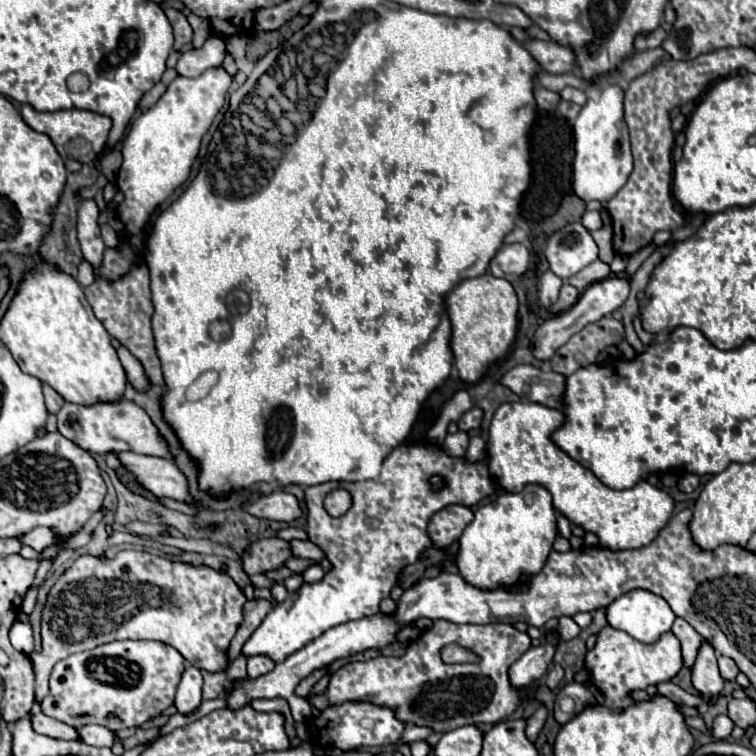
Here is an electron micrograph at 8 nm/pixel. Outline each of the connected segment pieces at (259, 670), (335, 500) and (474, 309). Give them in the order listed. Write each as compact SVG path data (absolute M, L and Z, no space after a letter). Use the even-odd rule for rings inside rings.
M266 656L248 658L248 676L252 680L262 676L262 674L268 674L270 670L274 670L274 662L270 662L270 658L266 658Z
M332 490L324 498L324 508L330 516L346 514L346 510L350 508L350 494L346 494L346 490Z
M486 272L484 276L478 278L470 278L460 282L454 290L448 292L448 296L444 298L444 306L446 306L446 314L450 320L450 350L454 354L454 364L458 368L460 380L474 384L478 382L490 368L490 364L498 362L500 358L506 356L506 352L510 350L514 338L516 338L516 326L518 326L518 296L512 288L512 284L508 280L502 278L494 278L490 272Z

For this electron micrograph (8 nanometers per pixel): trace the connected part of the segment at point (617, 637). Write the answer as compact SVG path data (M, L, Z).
M606 626L598 632L594 648L586 652L584 668L588 670L590 680L598 688L598 692L610 702L610 706L618 708L622 704L622 698L628 696L632 690L646 690L648 686L668 682L680 672L682 668L680 642L672 632L666 632L658 642L642 644L628 636L626 632Z

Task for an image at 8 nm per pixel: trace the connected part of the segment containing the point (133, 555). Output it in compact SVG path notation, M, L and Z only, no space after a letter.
M122 550L116 554L116 558L82 554L50 588L40 620L42 650L28 654L34 668L36 702L42 702L42 698L48 696L48 678L56 662L68 658L74 652L92 650L114 640L158 640L174 646L192 666L200 670L226 670L226 650L242 622L244 602L246 598L242 590L228 574L204 564L192 566L186 562L172 562L144 550Z

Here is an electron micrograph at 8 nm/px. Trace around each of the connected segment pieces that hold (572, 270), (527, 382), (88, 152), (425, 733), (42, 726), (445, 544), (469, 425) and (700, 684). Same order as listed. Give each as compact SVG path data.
M574 222L550 236L544 248L544 258L550 270L566 280L598 260L598 246L590 232L580 222Z
M516 366L504 374L502 384L532 402L560 412L564 410L566 376L558 372L544 372L536 366Z
M22 106L22 118L24 122L34 128L36 132L42 132L46 134L58 154L66 160L66 158L74 158L78 162L94 162L98 158L98 154L102 152L104 144L106 144L106 138L108 138L108 132L112 128L112 120L108 116L102 116L102 114L96 114L96 112L88 112L88 110L56 110L56 112L38 112L34 110L32 106Z
M412 726L412 728L406 728L400 736L400 740L396 744L404 744L404 742L416 742L416 740L426 740L428 736L432 734L430 728L418 728L418 726Z
M35 702L30 710L30 722L38 734L44 734L50 738L62 738L62 740L78 740L78 732L72 726L46 716L39 703Z
M446 506L440 512L436 512L430 518L428 524L428 534L432 540L434 548L450 548L452 542L456 540L454 536L458 536L470 522L468 522L468 508L466 506Z
M470 408L468 412L462 414L462 418L458 420L458 428L460 430L474 430L480 426L480 420L482 420L482 410L480 408Z
M704 642L698 652L696 664L692 668L692 684L708 704L714 704L724 688L724 680L718 674L716 652L708 642Z

